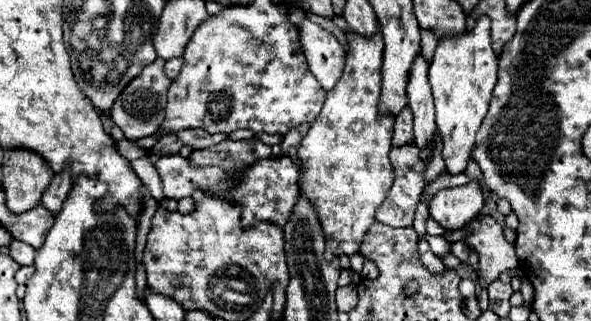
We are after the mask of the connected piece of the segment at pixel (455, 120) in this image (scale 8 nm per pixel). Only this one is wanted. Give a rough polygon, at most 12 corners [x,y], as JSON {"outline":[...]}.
{"outline":[[488,17],[428,77],[446,171],[464,173],[496,85]]}

